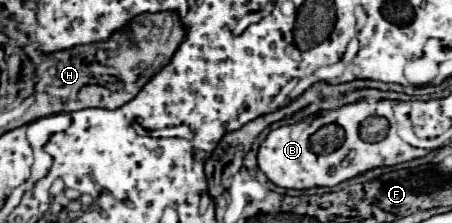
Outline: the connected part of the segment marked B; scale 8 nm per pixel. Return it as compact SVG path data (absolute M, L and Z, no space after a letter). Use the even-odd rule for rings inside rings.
M360 101L354 105L344 105L336 111L324 111L322 115L310 117L298 125L272 129L258 149L258 167L274 185L302 191L314 187L334 187L376 167L392 167L428 155L428 149L412 147L398 137L392 105L392 101ZM368 115L380 115L390 121L388 137L382 143L366 143L358 137L358 127Z

